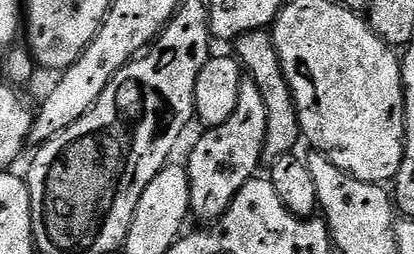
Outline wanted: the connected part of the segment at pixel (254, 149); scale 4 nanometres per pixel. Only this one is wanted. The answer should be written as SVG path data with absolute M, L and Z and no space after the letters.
M248 76L242 77L241 83L239 84L239 101L235 103L235 112L231 112L230 118L228 120L223 120L223 124L218 126L208 127L204 131L205 135L198 140L193 146L193 151L189 154L189 162L184 163L185 171L189 177L189 187L191 188L191 202L189 208L194 219L198 218L198 223L201 224L212 224L220 220L223 216L223 212L231 206L231 200L235 200L235 196L239 196L239 188L243 188L243 184L247 184L251 179L258 173L257 165L262 165L263 155L265 152L265 137L267 136L267 107L263 105L263 96L259 93L259 84L255 84L251 81Z

